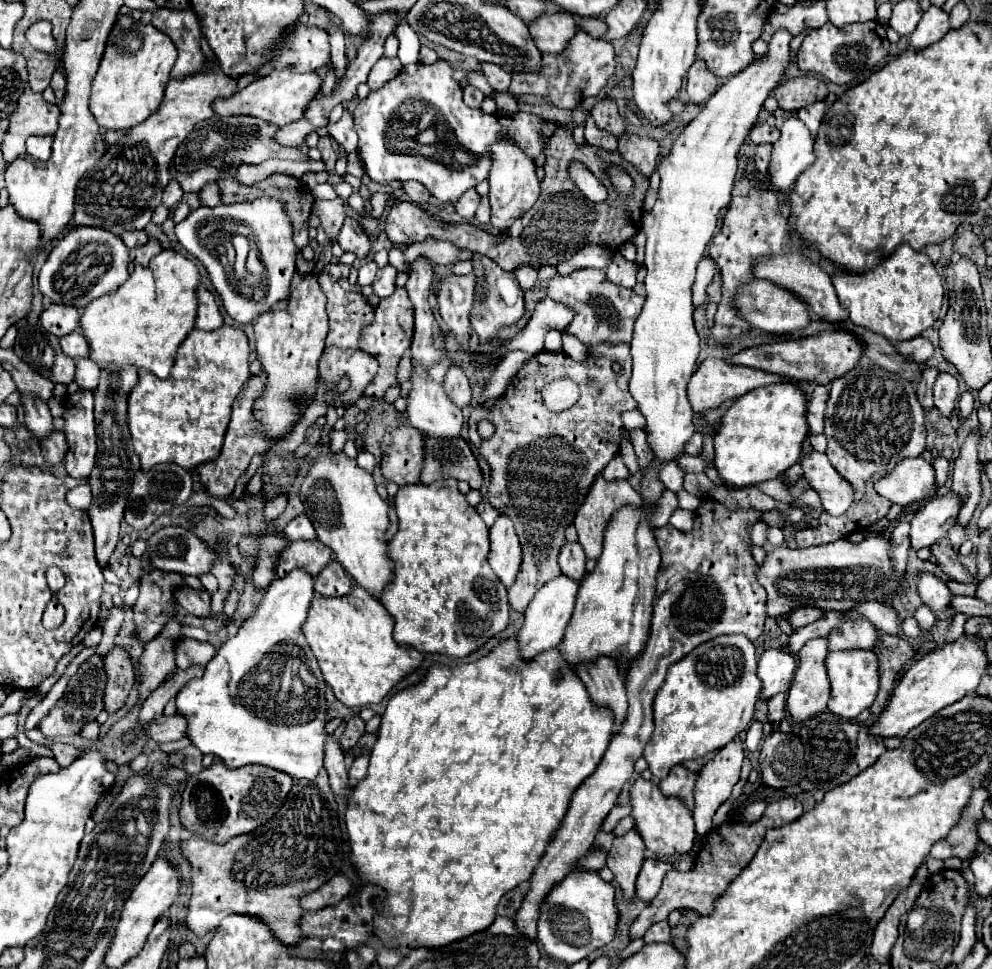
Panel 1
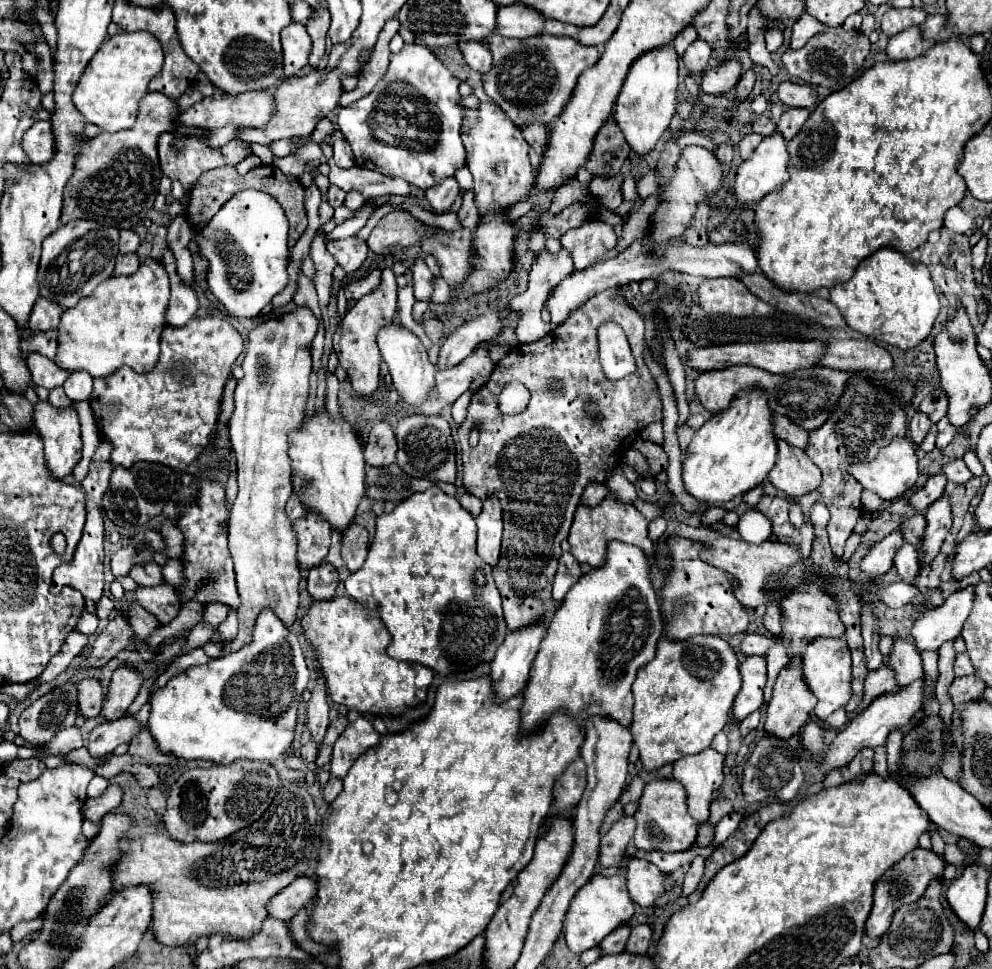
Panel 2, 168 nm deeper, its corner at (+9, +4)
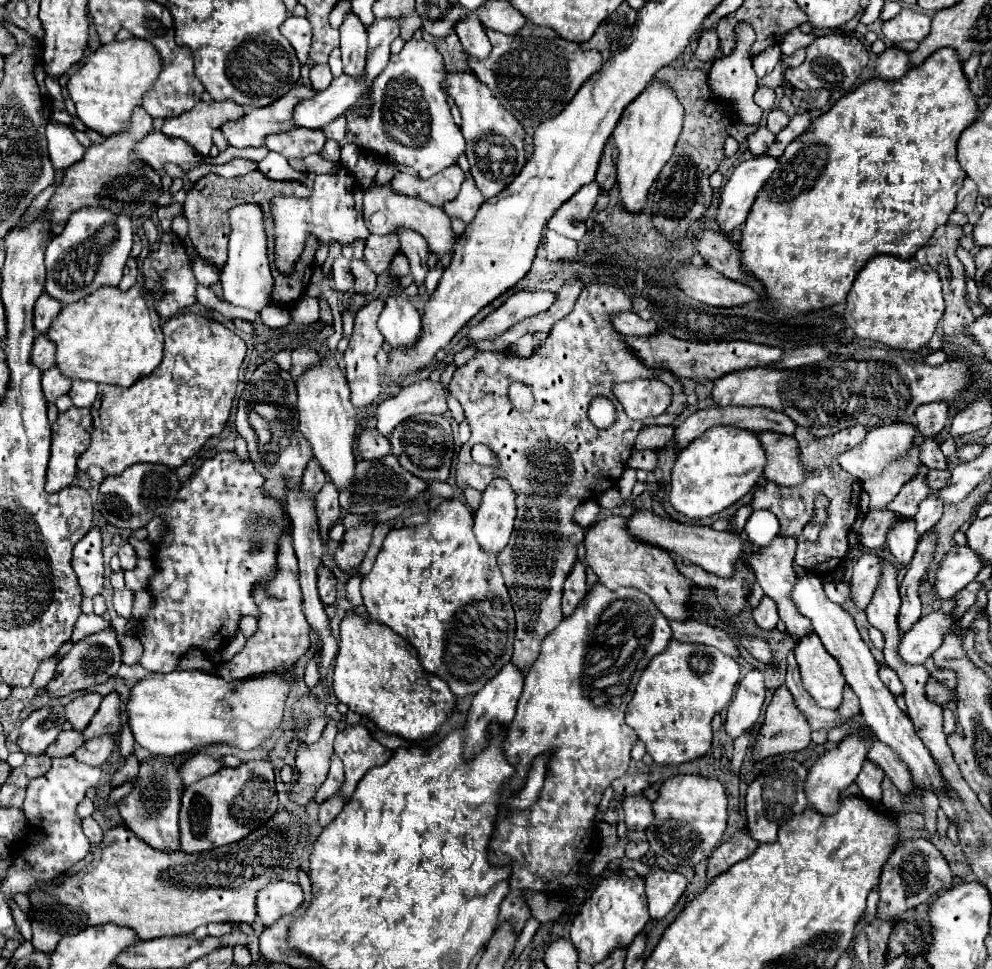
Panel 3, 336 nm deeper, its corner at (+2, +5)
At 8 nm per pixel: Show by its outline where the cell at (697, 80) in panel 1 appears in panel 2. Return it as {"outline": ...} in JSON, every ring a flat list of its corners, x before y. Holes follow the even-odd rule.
{"outline":[[695,40,695,42,685,50,685,54,683,54,681,58,683,58,683,64,687,66,687,70,689,70,691,76,701,76,701,74,705,72,705,66,709,64,711,48,709,48,707,42,703,42,703,40]]}

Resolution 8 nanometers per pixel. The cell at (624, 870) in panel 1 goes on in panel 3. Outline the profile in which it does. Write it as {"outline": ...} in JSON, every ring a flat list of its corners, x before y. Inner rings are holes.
{"outline":[[642,793,626,797,622,807,624,807,628,829,642,831,642,829,650,827,652,819,654,819,654,809,652,809,652,801,648,801]]}

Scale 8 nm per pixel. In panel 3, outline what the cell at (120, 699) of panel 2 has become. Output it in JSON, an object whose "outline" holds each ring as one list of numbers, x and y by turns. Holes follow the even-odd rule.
{"outline":[[110,693,108,697,104,697,98,713,92,717,90,725,82,731,82,739,88,741,100,735,114,735,120,725,120,705,122,701,118,699,116,693]]}

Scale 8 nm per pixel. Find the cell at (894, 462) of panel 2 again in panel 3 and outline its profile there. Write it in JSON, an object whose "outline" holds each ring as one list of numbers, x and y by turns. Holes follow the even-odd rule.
{"outline":[[904,423,870,429,862,443,838,457,838,465,858,481,874,479,894,457,904,455,914,439,916,429]]}

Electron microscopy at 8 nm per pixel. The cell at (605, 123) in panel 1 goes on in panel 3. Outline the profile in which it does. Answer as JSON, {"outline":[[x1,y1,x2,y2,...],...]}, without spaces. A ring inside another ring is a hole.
{"outline":[[610,139,604,147,604,153,602,153,602,159,600,159,600,165,598,165,598,173,596,173,596,179,594,179,600,185,602,191,610,191,616,185,616,169,614,169,612,149,614,149,614,143]]}

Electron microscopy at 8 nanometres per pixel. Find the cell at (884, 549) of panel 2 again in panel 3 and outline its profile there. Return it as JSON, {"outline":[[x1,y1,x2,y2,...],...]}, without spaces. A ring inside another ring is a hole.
{"outline":[[866,551,858,563,854,563,850,577,850,593,858,611,864,611,872,599,876,589,876,581,880,577,880,557,876,553]]}

